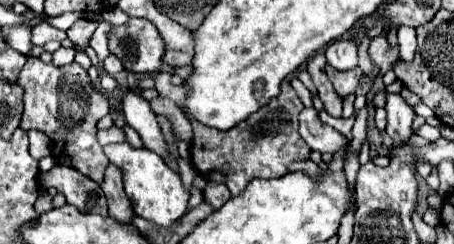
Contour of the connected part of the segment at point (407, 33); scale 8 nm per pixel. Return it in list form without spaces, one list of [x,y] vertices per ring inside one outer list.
[[[397,27],[399,33],[399,59],[409,63],[415,57],[415,47],[417,47],[417,39],[415,39],[415,29],[411,27]]]

